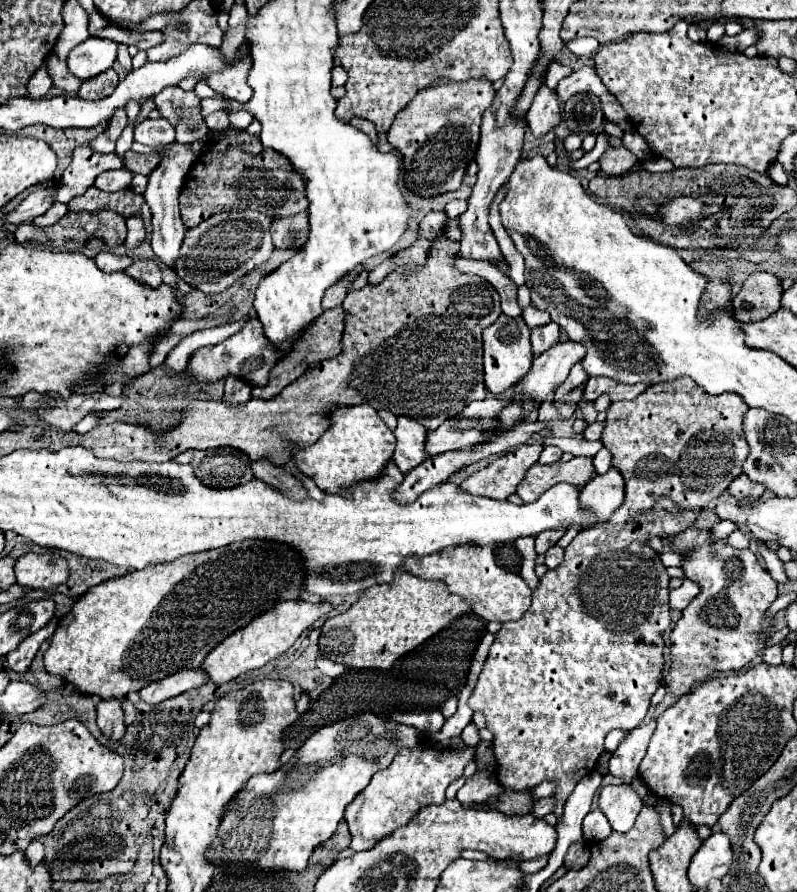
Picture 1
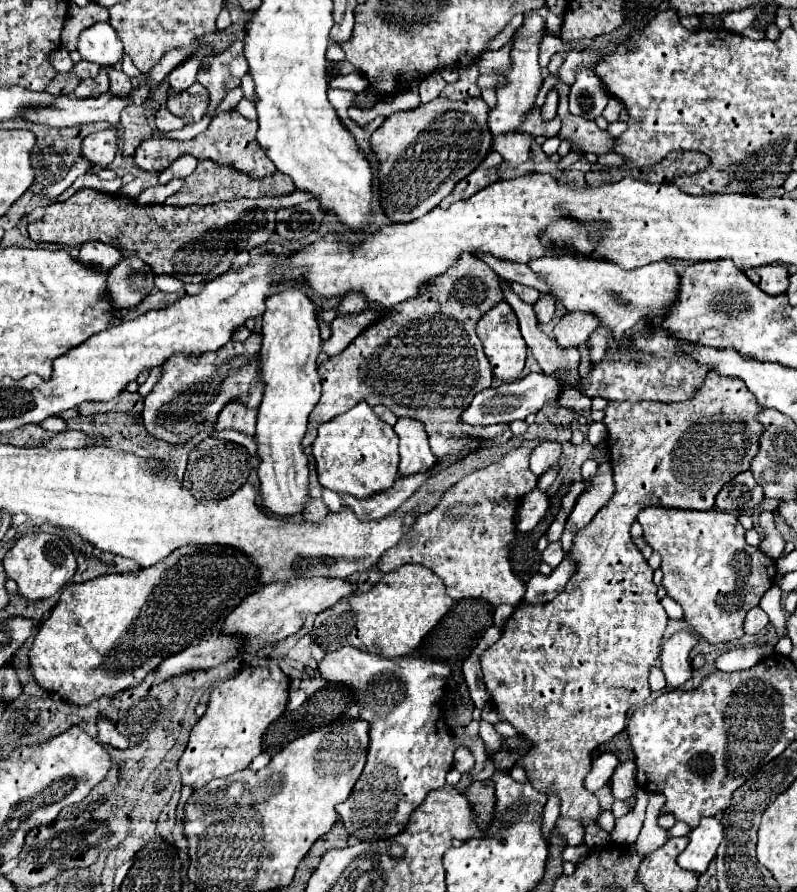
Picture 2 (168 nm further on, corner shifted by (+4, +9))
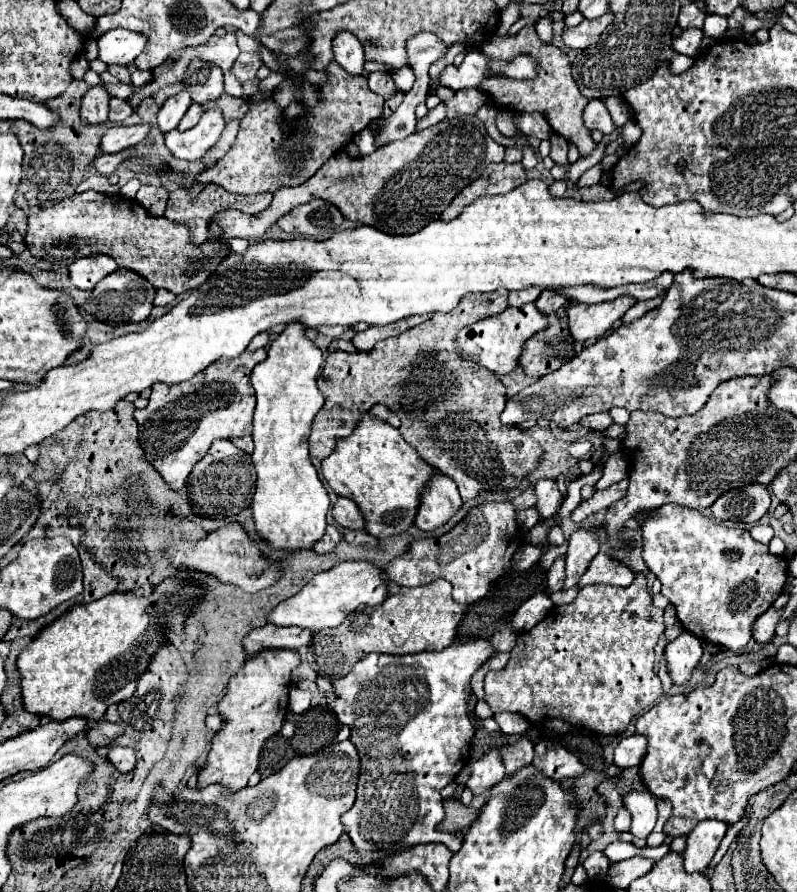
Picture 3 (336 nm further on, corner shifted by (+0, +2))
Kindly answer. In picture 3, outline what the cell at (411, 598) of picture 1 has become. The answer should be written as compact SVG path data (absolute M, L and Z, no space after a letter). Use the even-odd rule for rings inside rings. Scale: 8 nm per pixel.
M436 580L426 586L416 586L416 588L400 588L398 594L388 596L380 606L364 606L362 610L358 608L352 612L340 626L336 628L324 628L318 630L308 646L308 662L314 668L318 676L324 678L344 678L358 660L362 660L370 652L384 652L384 654L414 654L414 652L424 652L424 650L442 650L452 644L456 638L456 628L466 612L466 604L454 602L450 596L452 586L446 580Z

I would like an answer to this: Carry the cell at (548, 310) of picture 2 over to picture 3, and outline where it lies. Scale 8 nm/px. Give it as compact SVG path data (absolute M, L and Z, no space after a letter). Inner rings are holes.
M544 288L536 300L536 308L544 314L552 314L558 308L562 308L564 304L566 304L566 298L562 298L562 294L554 294L554 290L550 288Z

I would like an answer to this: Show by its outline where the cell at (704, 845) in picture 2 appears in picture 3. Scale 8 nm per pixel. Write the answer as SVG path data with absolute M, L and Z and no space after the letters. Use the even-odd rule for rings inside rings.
M720 820L700 822L686 838L684 868L686 872L706 872L712 856L716 854L728 824Z

